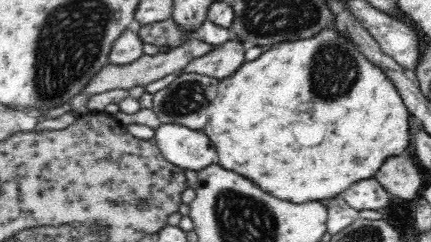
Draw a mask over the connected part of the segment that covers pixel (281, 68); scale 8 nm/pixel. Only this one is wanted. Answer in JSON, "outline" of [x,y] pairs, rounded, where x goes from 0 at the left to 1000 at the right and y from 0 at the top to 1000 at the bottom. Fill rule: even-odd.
{"outline":[[[754,107],[735,140],[712,161],[687,161],[684,169],[659,169],[636,190],[613,198],[608,223],[585,252],[571,252],[559,264],[555,289],[541,310],[510,331],[503,376],[503,401],[490,413],[480,438],[480,508],[469,525],[490,583],[503,607],[513,682],[550,707],[559,723],[582,731],[592,756],[601,756],[615,789],[633,798],[638,814],[652,822],[671,822],[684,839],[703,839],[703,831],[722,831],[722,822],[759,822],[763,806],[782,806],[796,798],[810,764],[838,748],[838,740],[865,740],[875,723],[875,707],[889,690],[889,674],[898,674],[907,649],[926,649],[926,640],[949,640],[954,620],[951,591],[951,517],[949,455],[935,417],[933,397],[923,384],[921,360],[912,326],[898,314],[898,298],[870,256],[861,256],[852,231],[838,219],[833,190],[824,182],[824,165],[782,124],[775,107]]]}

